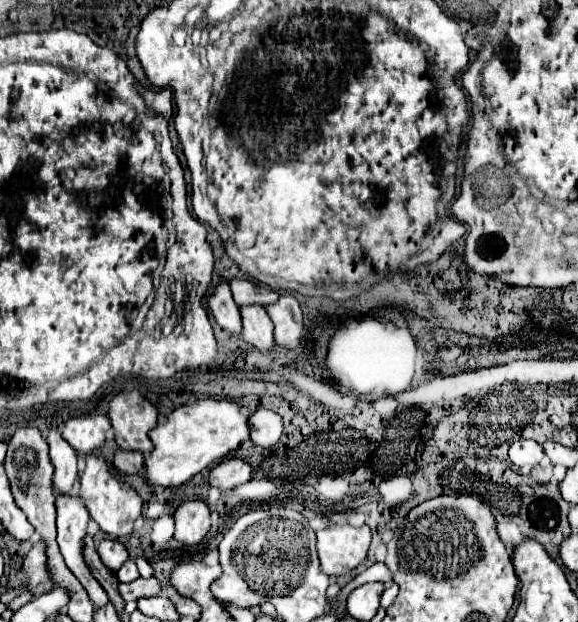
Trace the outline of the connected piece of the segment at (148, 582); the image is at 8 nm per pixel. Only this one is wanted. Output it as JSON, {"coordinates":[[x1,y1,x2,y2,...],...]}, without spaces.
{"coordinates":[[137,578,129,584,119,584,119,594,123,600,137,600,147,596,157,596,161,592,161,584,155,578]]}

